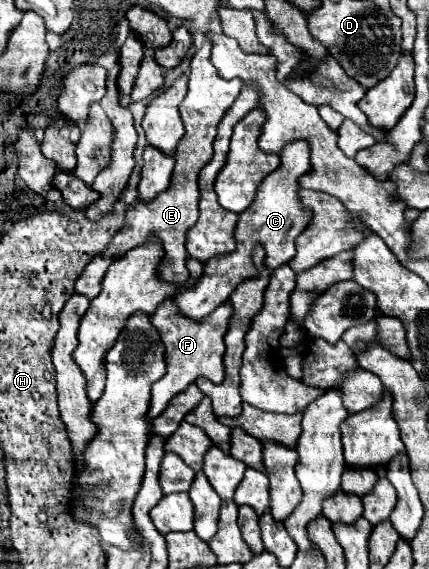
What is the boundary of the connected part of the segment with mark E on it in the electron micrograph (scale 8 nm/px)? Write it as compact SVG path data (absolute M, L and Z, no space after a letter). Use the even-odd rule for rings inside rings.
M206 39L204 45L194 53L194 57L190 61L188 93L186 93L184 101L180 103L180 117L186 127L186 133L174 151L176 165L174 165L174 171L170 177L168 191L164 191L164 195L158 195L156 199L152 199L152 203L136 201L136 203L132 203L132 207L128 207L126 225L114 235L108 249L102 251L100 255L96 255L92 259L92 263L88 263L84 273L76 279L76 293L82 293L82 295L88 295L90 299L94 299L100 293L100 283L102 283L102 277L106 275L110 263L114 259L120 259L122 255L126 255L130 249L144 245L150 239L158 239L164 247L164 257L156 269L158 279L174 283L176 287L186 285L186 281L190 279L190 271L186 267L186 257L188 257L186 233L190 227L196 225L196 219L198 219L198 199L200 199L198 173L212 157L212 141L216 137L216 125L220 123L226 109L236 101L240 89L242 89L240 81L234 81L234 79L224 81L218 77L216 67L210 63L210 43Z

